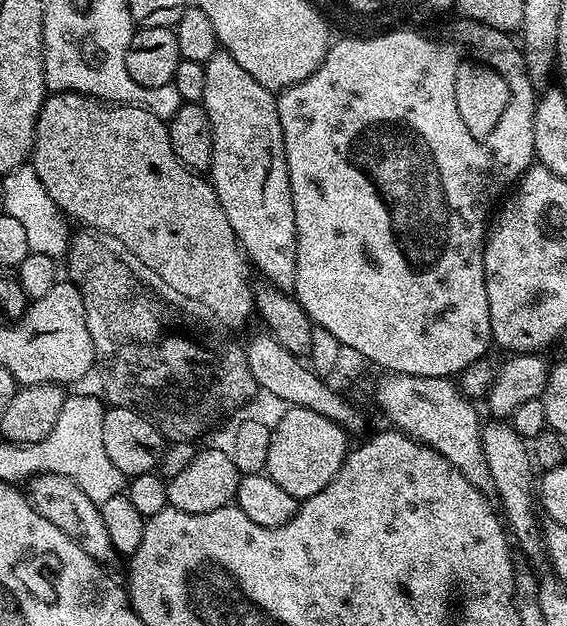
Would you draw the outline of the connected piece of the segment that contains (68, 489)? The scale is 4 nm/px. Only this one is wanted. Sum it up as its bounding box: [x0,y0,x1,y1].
[27,473,117,565]

